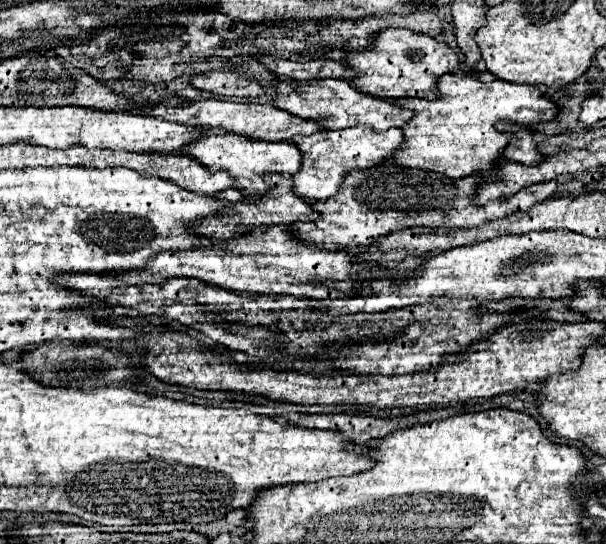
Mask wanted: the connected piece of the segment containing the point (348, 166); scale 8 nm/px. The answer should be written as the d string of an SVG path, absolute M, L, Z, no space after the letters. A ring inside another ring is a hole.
M354 126L334 132L332 130L316 132L314 136L294 136L290 140L298 144L302 152L302 168L298 174L294 174L294 190L298 192L298 196L304 196L308 200L328 200L330 196L338 194L338 190L342 188L342 180L350 172L368 170L376 164L388 162L398 152L398 146L402 146L404 134L398 128L388 128L386 132L374 132L366 126L362 128Z

